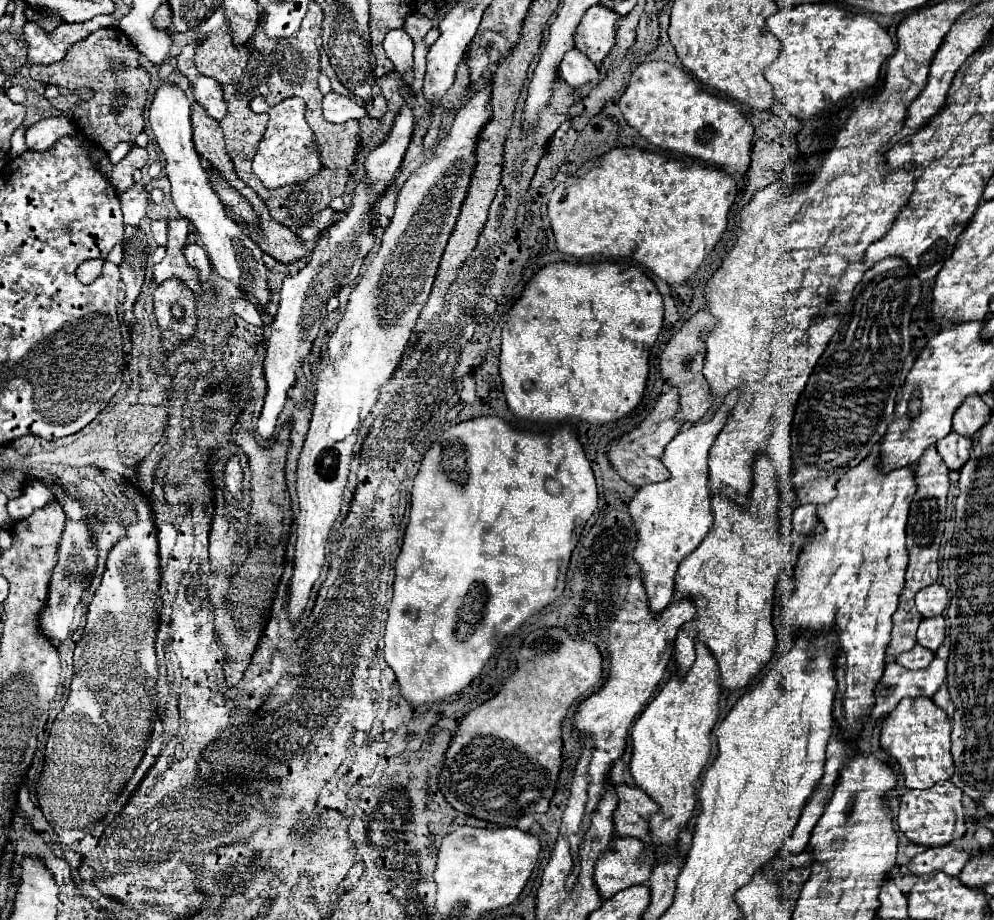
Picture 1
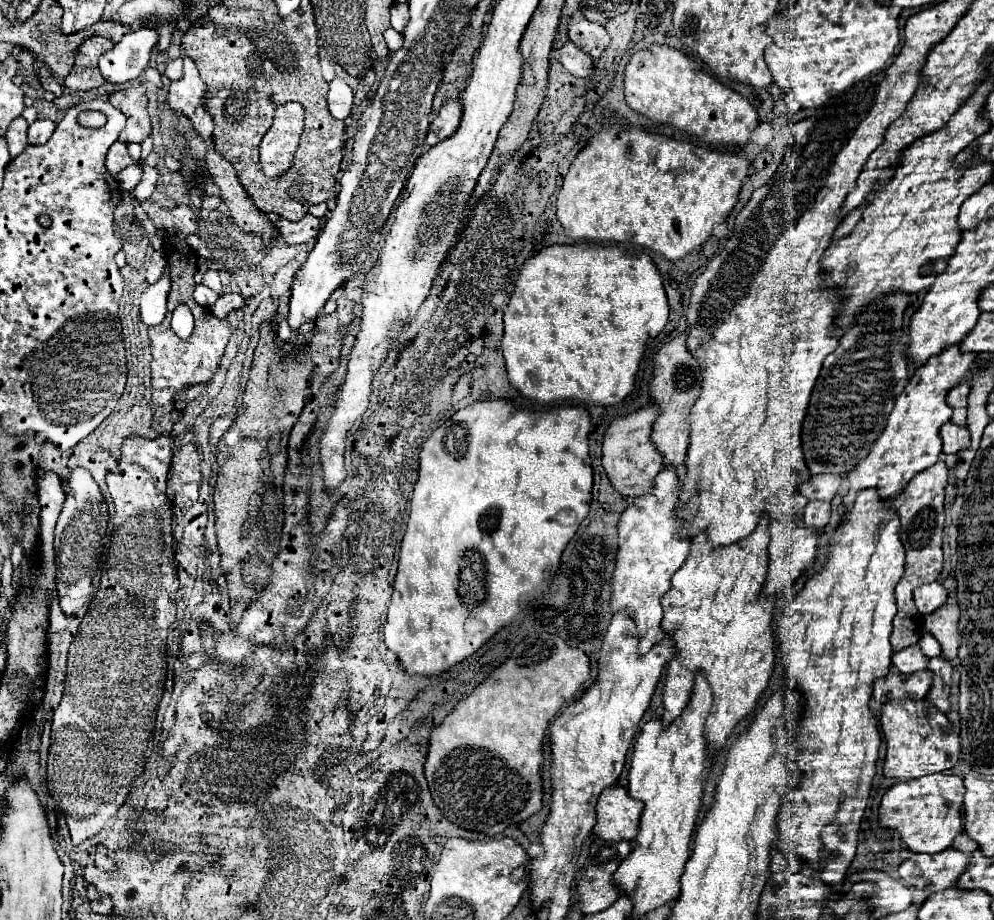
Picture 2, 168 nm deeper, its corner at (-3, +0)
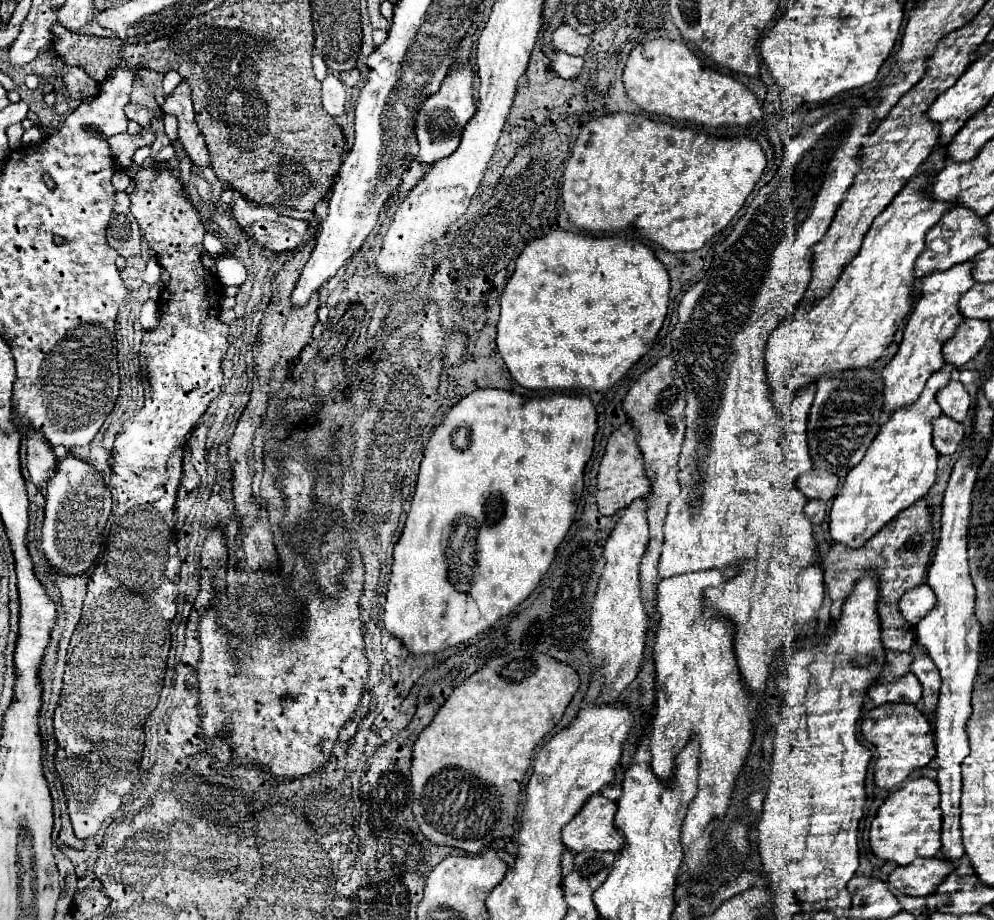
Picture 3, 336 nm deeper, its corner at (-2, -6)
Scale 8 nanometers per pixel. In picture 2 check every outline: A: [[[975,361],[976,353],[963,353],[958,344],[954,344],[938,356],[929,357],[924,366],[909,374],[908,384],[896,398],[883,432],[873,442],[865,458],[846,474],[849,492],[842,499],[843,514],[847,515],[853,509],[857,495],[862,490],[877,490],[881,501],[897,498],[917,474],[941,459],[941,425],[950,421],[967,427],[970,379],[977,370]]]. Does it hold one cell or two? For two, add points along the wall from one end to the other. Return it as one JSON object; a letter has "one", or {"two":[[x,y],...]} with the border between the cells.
{"A":{"two":[[969,381],[965,380],[957,383],[946,394],[946,403],[952,410],[950,420]]}}

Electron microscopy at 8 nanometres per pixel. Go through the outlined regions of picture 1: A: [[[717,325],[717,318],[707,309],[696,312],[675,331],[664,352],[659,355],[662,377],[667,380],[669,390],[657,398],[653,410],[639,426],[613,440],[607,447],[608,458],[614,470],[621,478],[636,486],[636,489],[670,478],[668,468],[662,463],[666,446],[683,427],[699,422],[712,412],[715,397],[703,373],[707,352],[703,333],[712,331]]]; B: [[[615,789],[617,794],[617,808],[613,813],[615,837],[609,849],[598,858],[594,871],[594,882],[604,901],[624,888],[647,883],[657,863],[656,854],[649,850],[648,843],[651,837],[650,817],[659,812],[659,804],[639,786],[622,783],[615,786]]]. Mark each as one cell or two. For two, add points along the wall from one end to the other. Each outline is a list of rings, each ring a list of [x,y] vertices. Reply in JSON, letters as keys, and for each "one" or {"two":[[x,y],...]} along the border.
{"A":{"two":[[670,386],[674,385],[678,389],[679,403],[676,415],[686,424]]},"B":{"two":[[615,835],[637,837],[647,844]]}}

